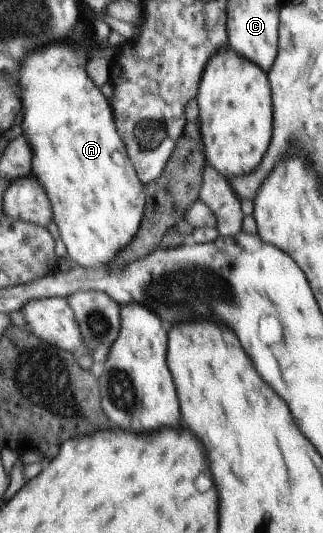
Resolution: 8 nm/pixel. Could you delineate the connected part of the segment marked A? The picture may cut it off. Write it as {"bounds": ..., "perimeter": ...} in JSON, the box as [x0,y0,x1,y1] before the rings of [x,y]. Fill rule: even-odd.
{"bounds":[17,18,145,269],"perimeter":[[[79,18],[79,23],[75,25],[73,33],[67,37],[67,39],[59,39],[59,41],[53,41],[53,43],[47,43],[47,45],[41,45],[39,49],[27,53],[27,57],[23,57],[21,61],[21,67],[19,67],[19,81],[17,81],[17,89],[19,89],[19,101],[23,97],[23,103],[25,105],[25,115],[21,117],[21,131],[23,131],[23,137],[25,141],[29,143],[31,147],[31,170],[30,176],[41,185],[41,189],[47,200],[49,201],[51,212],[53,213],[53,222],[57,227],[59,233],[59,239],[65,245],[67,253],[67,259],[74,261],[76,266],[89,269],[93,267],[95,263],[100,263],[104,267],[108,267],[110,261],[121,251],[121,249],[127,247],[127,243],[131,243],[131,239],[135,237],[137,229],[141,223],[141,217],[143,217],[143,209],[145,209],[145,194],[143,193],[142,184],[136,177],[135,171],[131,161],[127,158],[125,147],[122,145],[121,139],[115,130],[112,113],[110,111],[110,105],[108,99],[105,99],[101,94],[101,91],[91,83],[91,79],[85,75],[85,63],[87,63],[87,57],[89,57],[89,49],[91,45],[94,45],[94,41],[89,41],[87,37],[87,29],[89,25]]]}

